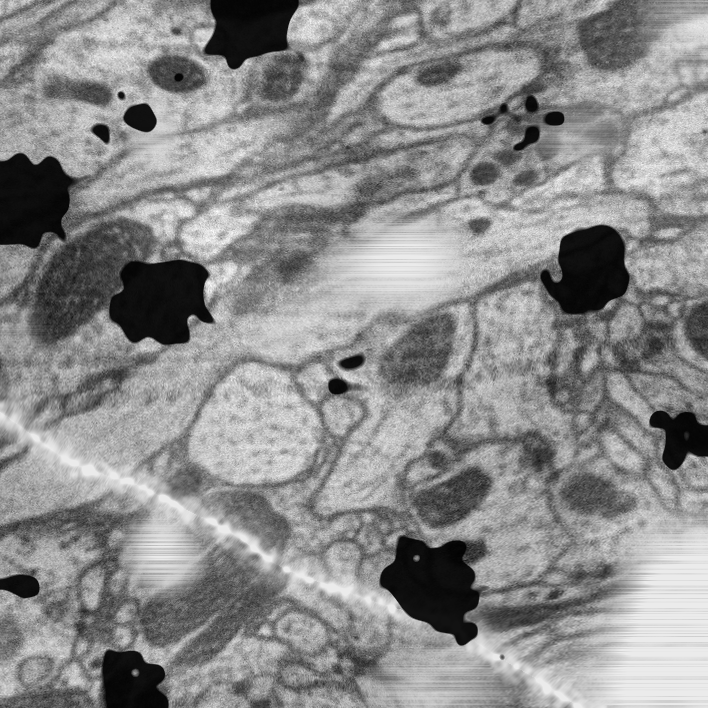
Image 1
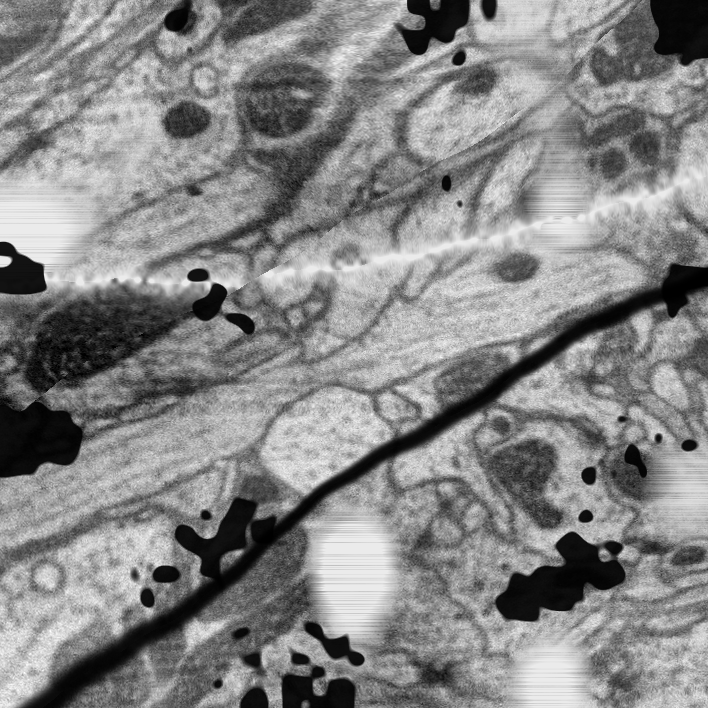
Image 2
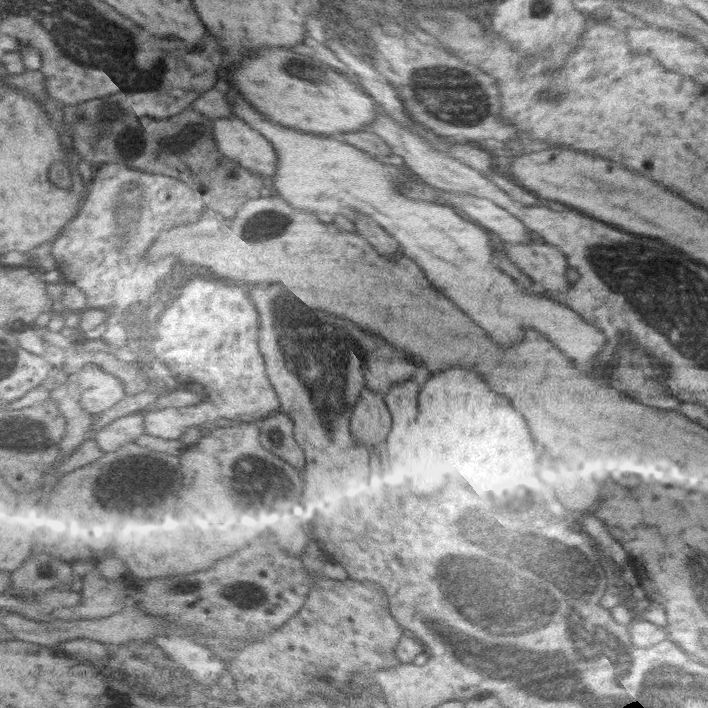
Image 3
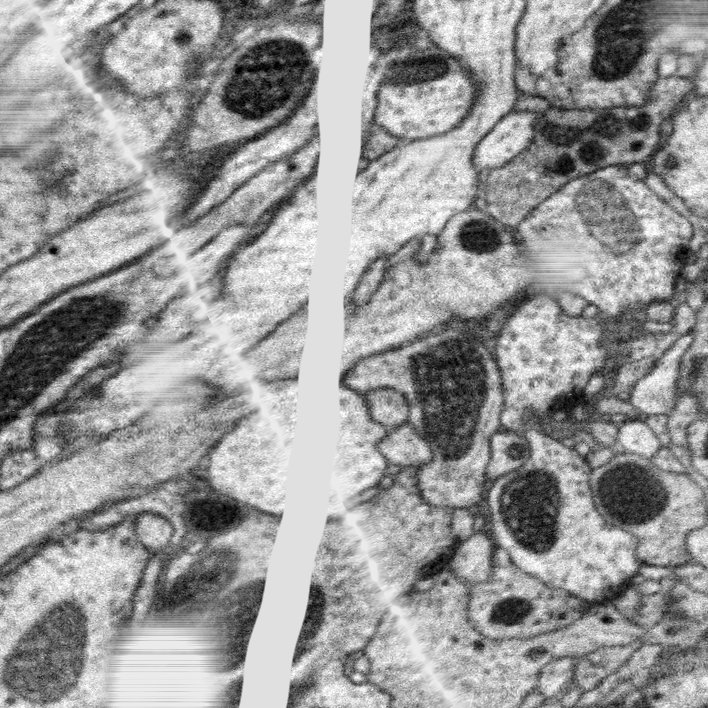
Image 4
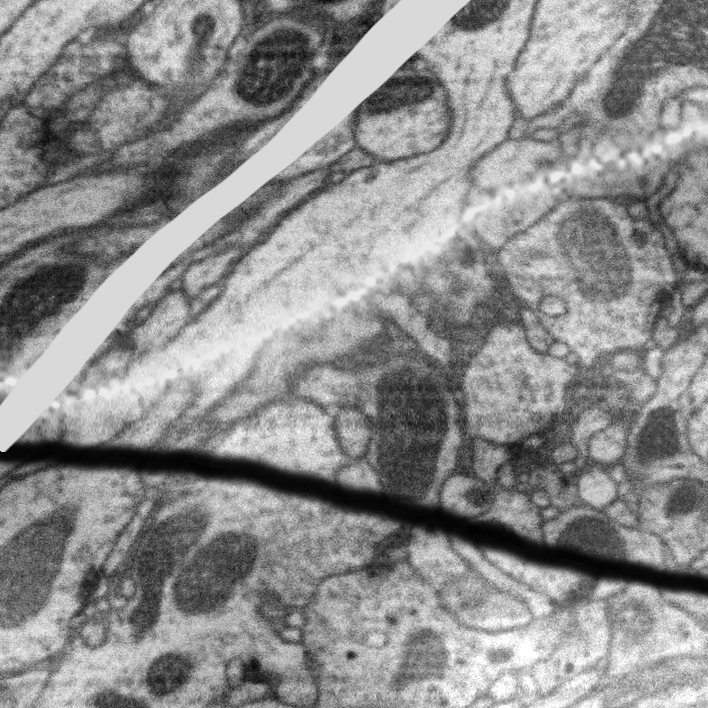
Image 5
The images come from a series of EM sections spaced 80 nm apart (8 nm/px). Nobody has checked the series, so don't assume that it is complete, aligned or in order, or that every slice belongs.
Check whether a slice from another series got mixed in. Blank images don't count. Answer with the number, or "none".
none

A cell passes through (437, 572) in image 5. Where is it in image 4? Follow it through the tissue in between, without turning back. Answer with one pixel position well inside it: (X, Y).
(472, 561)

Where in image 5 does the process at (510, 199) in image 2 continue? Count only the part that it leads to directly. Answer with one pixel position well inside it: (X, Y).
(514, 159)

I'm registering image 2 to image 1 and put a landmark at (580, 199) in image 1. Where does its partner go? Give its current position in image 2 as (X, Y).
(646, 225)

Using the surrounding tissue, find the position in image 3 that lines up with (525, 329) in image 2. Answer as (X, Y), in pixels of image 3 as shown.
(239, 273)

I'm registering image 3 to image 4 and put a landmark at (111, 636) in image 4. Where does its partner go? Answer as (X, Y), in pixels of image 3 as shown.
(658, 580)

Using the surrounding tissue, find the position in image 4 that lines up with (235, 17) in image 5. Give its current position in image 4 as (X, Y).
(217, 33)

